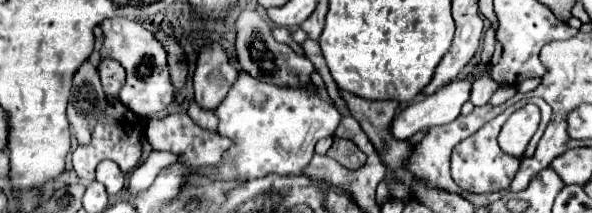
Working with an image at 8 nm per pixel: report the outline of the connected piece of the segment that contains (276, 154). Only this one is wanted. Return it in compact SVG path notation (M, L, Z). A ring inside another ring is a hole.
M241 72L237 84L233 84L227 98L217 106L217 116L217 132L237 144L225 154L217 168L201 168L197 174L215 176L221 180L251 180L269 172L301 174L313 156L315 142L333 136L341 120L341 114L331 104L323 102L315 88L311 88L311 92L277 88L255 80L247 72Z

